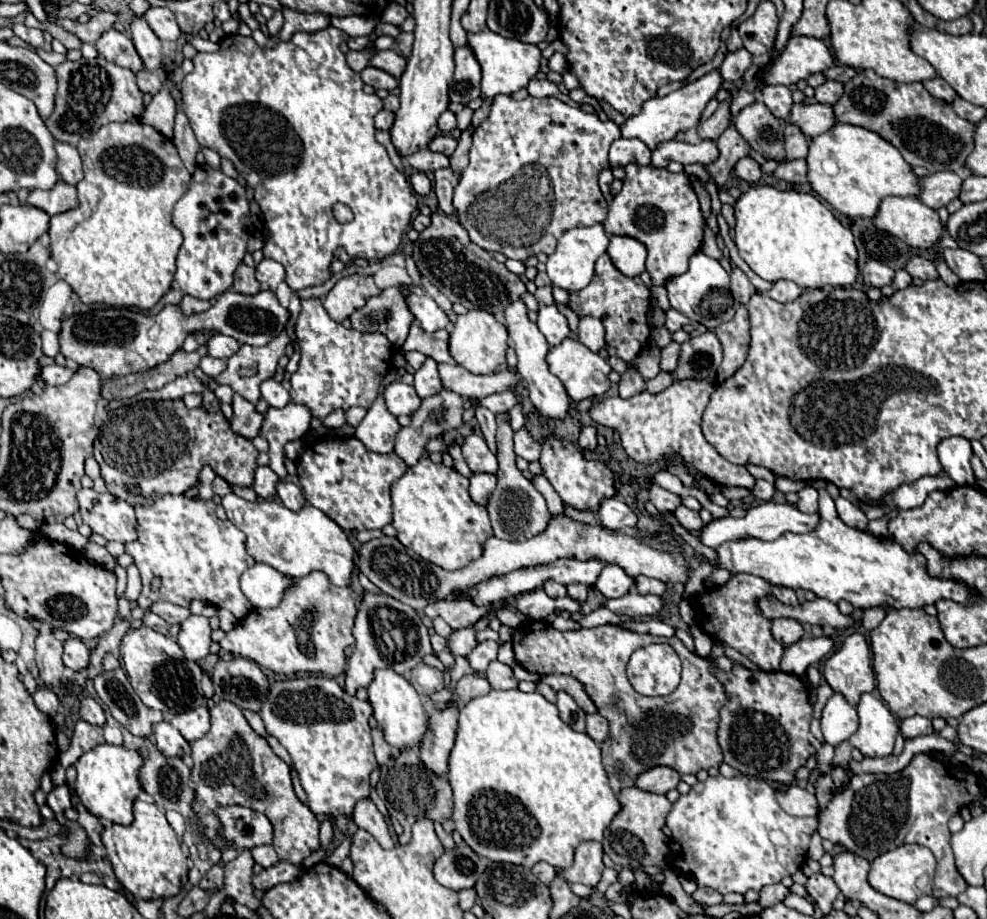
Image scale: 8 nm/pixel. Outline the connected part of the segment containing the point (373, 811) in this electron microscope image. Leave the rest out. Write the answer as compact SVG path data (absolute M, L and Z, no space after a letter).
M362 799L362 803L358 803L358 807L354 807L354 821L360 829L368 831L384 849L394 847L394 841L388 833L384 815L376 809L376 805L370 799Z

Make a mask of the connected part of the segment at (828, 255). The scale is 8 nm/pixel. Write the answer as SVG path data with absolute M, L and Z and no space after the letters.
M770 185L750 187L734 205L736 219L734 241L738 245L740 257L748 267L766 281L788 279L806 289L822 289L824 285L848 287L858 277L858 251L854 245L852 231L846 229L832 211L810 193L798 191L778 191Z

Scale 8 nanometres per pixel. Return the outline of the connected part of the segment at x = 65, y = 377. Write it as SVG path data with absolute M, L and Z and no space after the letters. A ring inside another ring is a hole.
M48 365L42 369L42 379L48 385L62 385L66 381L70 381L70 377L76 373L74 367L62 367L62 365Z

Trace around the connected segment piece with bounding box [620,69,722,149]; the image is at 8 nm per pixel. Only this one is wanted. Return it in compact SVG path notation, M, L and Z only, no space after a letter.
M714 69L714 71L710 71L708 75L700 77L698 81L694 81L694 83L682 87L682 89L676 89L676 91L664 95L664 97L652 97L652 99L648 99L648 101L644 101L640 113L628 117L628 119L620 125L622 137L636 137L636 139L640 139L648 149L654 149L656 143L674 139L678 131L686 131L686 129L690 129L690 127L698 127L698 123L700 123L700 113L704 111L706 103L716 97L720 85L722 85L722 77L718 75L718 69Z

